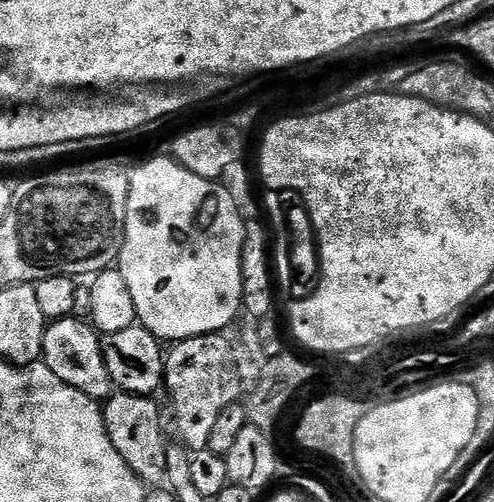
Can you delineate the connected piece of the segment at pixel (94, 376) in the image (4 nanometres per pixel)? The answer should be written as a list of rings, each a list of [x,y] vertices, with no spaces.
[[[60,317],[51,322],[44,331],[44,355],[42,364],[50,367],[62,383],[70,383],[78,391],[90,395],[101,403],[114,392],[110,371],[106,371],[106,359],[102,359],[101,334],[87,320],[78,317]]]

